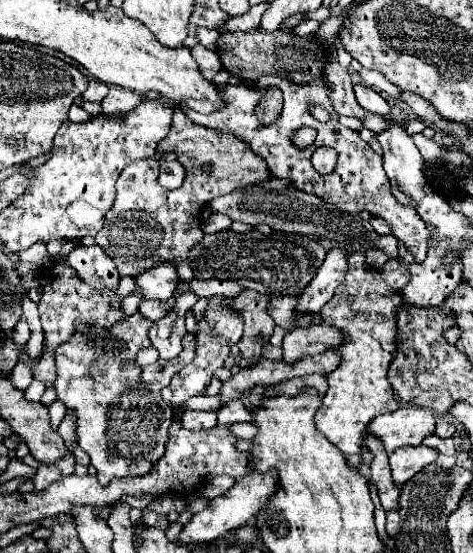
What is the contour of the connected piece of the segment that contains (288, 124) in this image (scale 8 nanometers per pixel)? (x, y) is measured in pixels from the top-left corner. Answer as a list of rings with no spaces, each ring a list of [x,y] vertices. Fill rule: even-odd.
[[[262,76],[254,88],[250,86],[232,86],[232,84],[220,84],[218,92],[224,92],[222,98],[226,100],[226,104],[212,114],[200,114],[194,112],[186,106],[182,106],[182,112],[188,114],[196,124],[202,124],[206,128],[216,128],[218,132],[230,132],[242,140],[246,140],[246,144],[266,160],[270,172],[276,178],[286,178],[292,180],[296,188],[308,192],[308,194],[316,194],[328,202],[332,202],[336,208],[340,208],[342,212],[350,212],[350,214],[360,214],[362,210],[368,210],[372,216],[380,216],[384,218],[390,226],[392,226],[392,234],[406,244],[408,252],[416,258],[416,262],[422,262],[426,258],[426,250],[428,250],[428,240],[430,240],[430,228],[420,220],[418,214],[414,214],[414,208],[410,206],[402,206],[394,200],[392,192],[390,192],[390,182],[384,174],[382,168],[382,156],[376,154],[362,138],[358,132],[340,126],[338,122],[338,114],[332,108],[330,96],[324,88],[324,84],[314,78],[306,84],[294,84],[286,78],[278,78],[278,76]],[[266,86],[276,86],[282,90],[284,94],[284,110],[280,114],[280,118],[272,124],[260,124],[256,114],[254,114],[254,106],[258,104],[258,94],[260,90],[264,90]],[[308,104],[322,104],[328,112],[330,112],[330,120],[328,122],[318,122],[308,114]],[[300,126],[312,126],[316,128],[318,136],[314,146],[306,148],[306,150],[298,150],[292,146],[290,136],[300,128]],[[320,146],[330,146],[338,152],[338,164],[330,174],[320,174],[314,170],[310,156],[314,154],[316,148]]]

